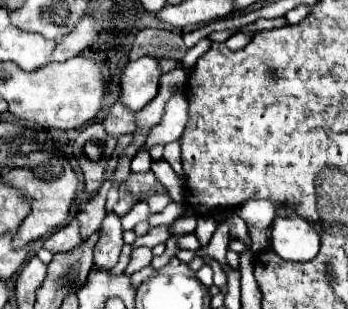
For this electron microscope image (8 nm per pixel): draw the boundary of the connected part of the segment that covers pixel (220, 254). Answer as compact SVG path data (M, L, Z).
M221 221L221 223L217 225L217 231L215 231L215 235L211 237L209 245L207 245L207 247L201 247L201 255L205 253L205 255L209 255L211 259L219 261L219 265L221 265L226 275L230 270L230 266L226 260L227 245L229 245L229 227L231 227L229 221Z

